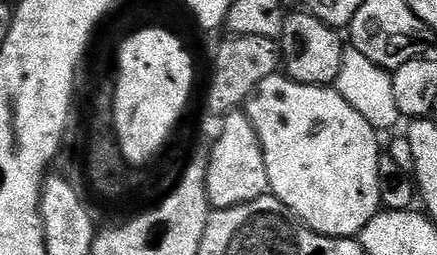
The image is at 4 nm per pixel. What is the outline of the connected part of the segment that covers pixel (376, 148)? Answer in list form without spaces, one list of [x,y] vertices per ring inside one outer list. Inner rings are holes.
[[[275,72],[267,79],[263,79],[263,83],[259,83],[259,87],[255,87],[255,91],[243,106],[243,112],[251,119],[251,127],[255,127],[255,131],[259,135],[259,143],[263,147],[263,159],[267,163],[269,193],[272,196],[278,197],[289,212],[312,233],[328,237],[356,238],[365,230],[367,223],[371,223],[371,219],[377,216],[382,208],[379,195],[379,159],[383,156],[383,145],[377,142],[378,130],[374,129],[371,123],[367,123],[367,119],[363,119],[363,115],[359,115],[359,111],[355,111],[355,107],[351,107],[351,103],[347,103],[347,99],[343,99],[343,95],[338,93],[336,88],[328,85],[304,85],[298,81],[290,81],[280,72]]]

